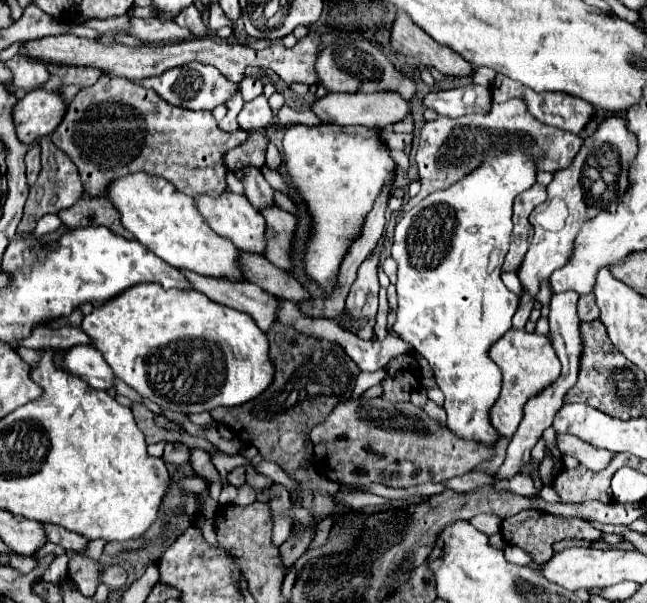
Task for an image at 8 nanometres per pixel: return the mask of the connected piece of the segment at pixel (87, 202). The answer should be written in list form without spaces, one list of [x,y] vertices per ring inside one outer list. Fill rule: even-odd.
[[[84,195],[78,203],[74,203],[68,209],[62,209],[58,213],[64,225],[76,227],[76,225],[104,225],[112,233],[122,235],[126,239],[132,239],[132,235],[118,223],[118,211],[110,207],[110,201],[106,197],[90,197]]]

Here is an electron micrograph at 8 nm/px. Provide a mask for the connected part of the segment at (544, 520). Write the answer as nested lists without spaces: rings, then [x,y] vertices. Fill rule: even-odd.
[[[528,509],[528,511],[520,511],[518,515],[512,515],[508,519],[502,521],[502,537],[506,539],[506,543],[510,545],[518,545],[524,551],[532,553],[534,561],[538,565],[546,563],[552,555],[552,543],[554,541],[562,541],[562,539],[582,539],[588,543],[594,543],[602,537],[602,531],[598,531],[596,527],[592,527],[588,521],[582,519],[564,519],[564,517],[556,517],[550,513],[544,513],[540,509]]]

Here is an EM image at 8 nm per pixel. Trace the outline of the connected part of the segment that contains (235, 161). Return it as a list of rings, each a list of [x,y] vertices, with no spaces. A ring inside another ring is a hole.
[[[252,133],[246,141],[246,145],[240,145],[224,155],[224,165],[228,171],[238,171],[242,167],[254,165],[262,167],[264,165],[264,155],[266,155],[268,139],[260,133]]]

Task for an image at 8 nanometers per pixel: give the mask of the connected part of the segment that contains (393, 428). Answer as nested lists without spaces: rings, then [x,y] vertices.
[[[354,399],[342,401],[332,411],[332,417],[326,417],[324,423],[314,427],[312,431],[314,443],[314,465],[326,475],[330,481],[342,485],[372,485],[382,483],[392,489],[408,489],[422,483],[444,483],[456,475],[464,475],[466,471],[476,469],[476,465],[488,457],[492,457],[492,447],[478,447],[478,443],[470,443],[466,439],[458,439],[450,435],[444,427],[438,427],[424,409],[412,403],[386,403],[382,399]]]

